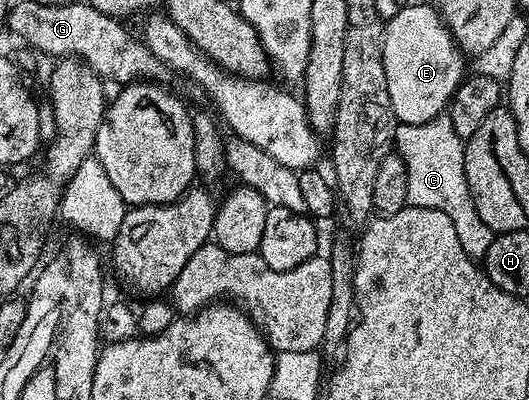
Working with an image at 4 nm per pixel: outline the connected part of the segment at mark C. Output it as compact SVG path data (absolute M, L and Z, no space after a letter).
M443 114L423 124L399 124L394 135L394 148L406 164L408 174L408 194L406 203L411 208L427 208L428 210L444 210L448 218L452 218L452 227L456 229L456 238L460 238L460 246L464 246L464 254L468 254L476 262L486 255L488 246L492 246L495 232L476 214L472 194L468 190L468 178L464 174L465 143L452 130L449 115Z

